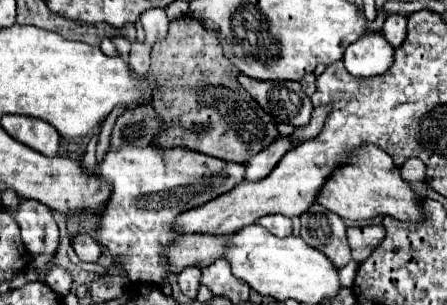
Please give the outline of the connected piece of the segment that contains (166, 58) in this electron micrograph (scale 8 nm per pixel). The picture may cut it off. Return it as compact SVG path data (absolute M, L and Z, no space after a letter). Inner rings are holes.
M181 16L169 24L169 34L163 42L151 52L151 68L149 72L161 80L163 90L153 96L153 106L157 116L163 118L165 130L157 136L155 144L159 146L187 146L191 150L203 152L207 156L215 156L221 160L231 160L245 164L249 156L267 148L275 138L279 138L275 120L263 112L263 108L251 100L251 96L239 86L235 64L223 54L223 46L215 30L205 28L201 20L193 16Z

